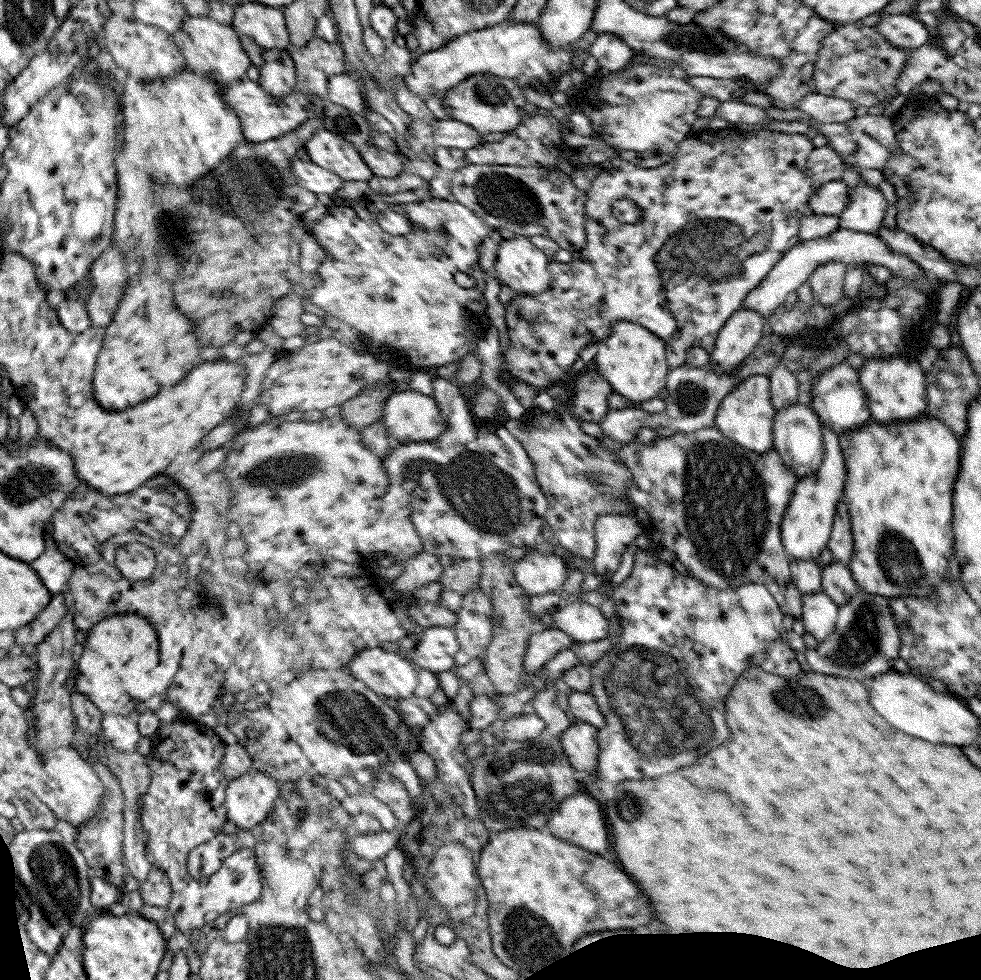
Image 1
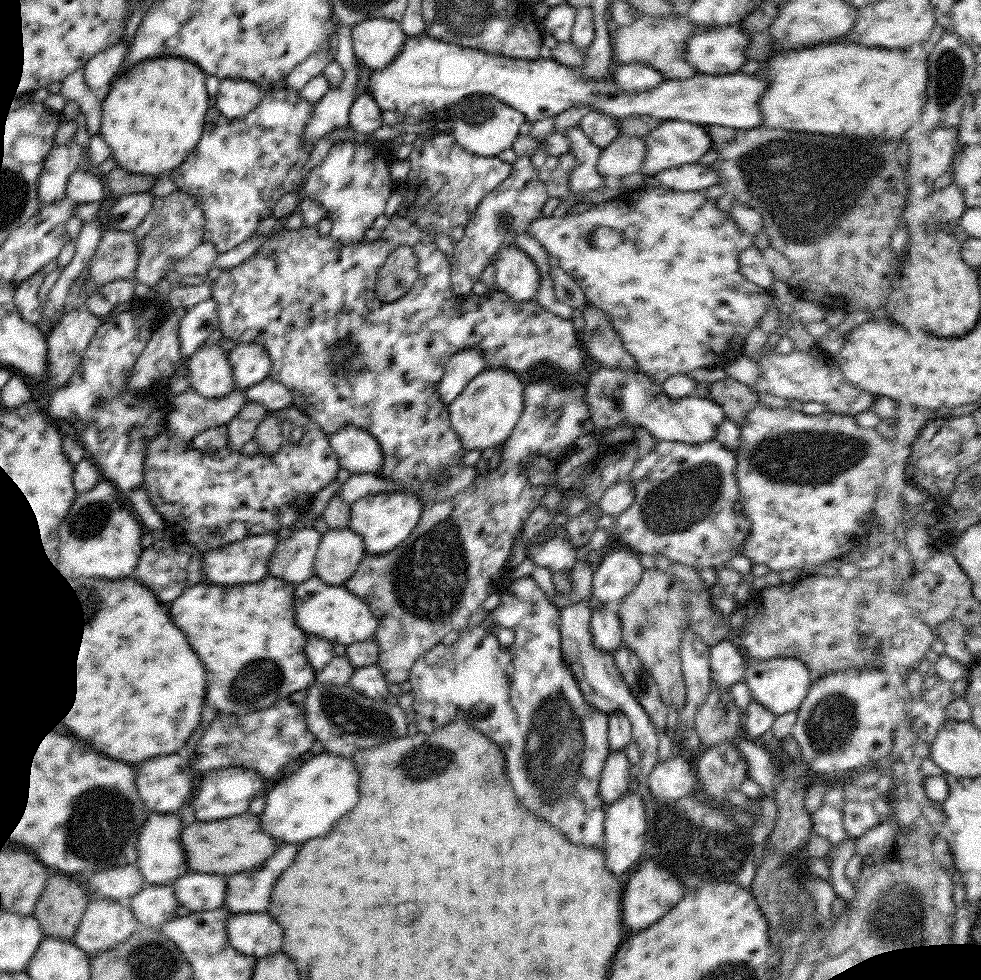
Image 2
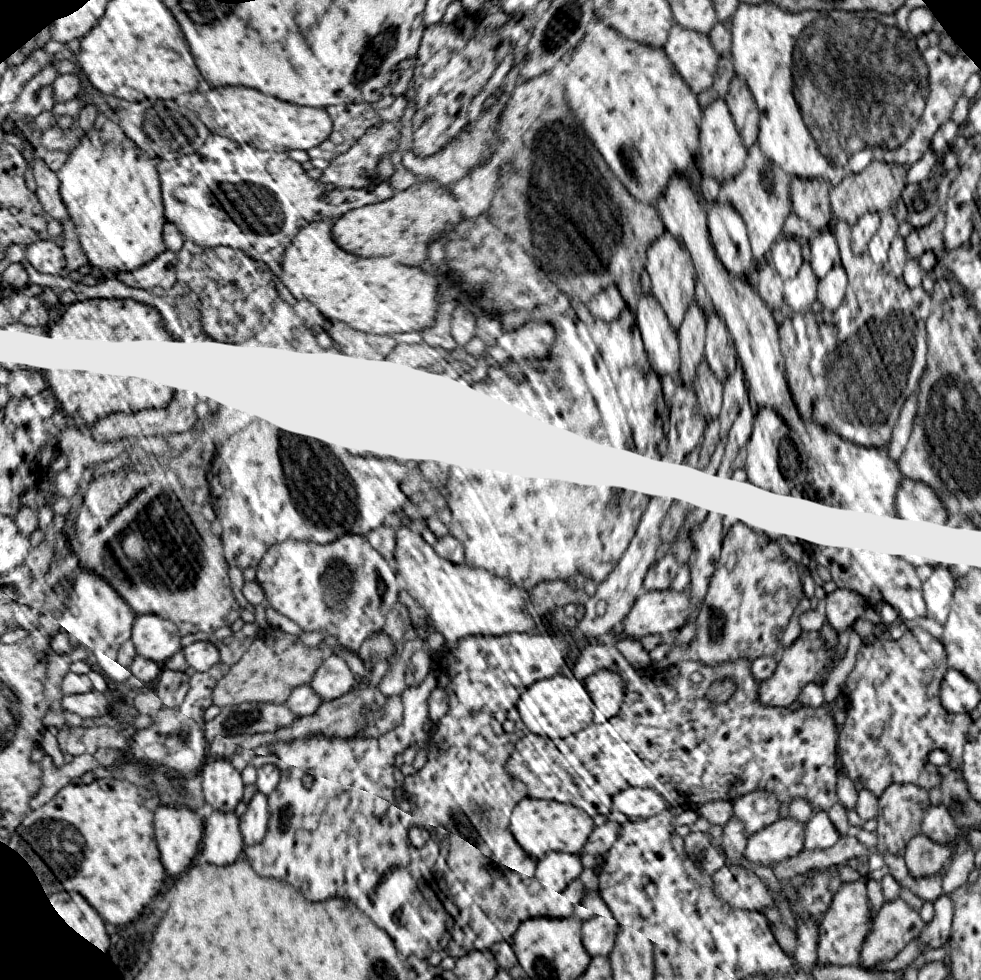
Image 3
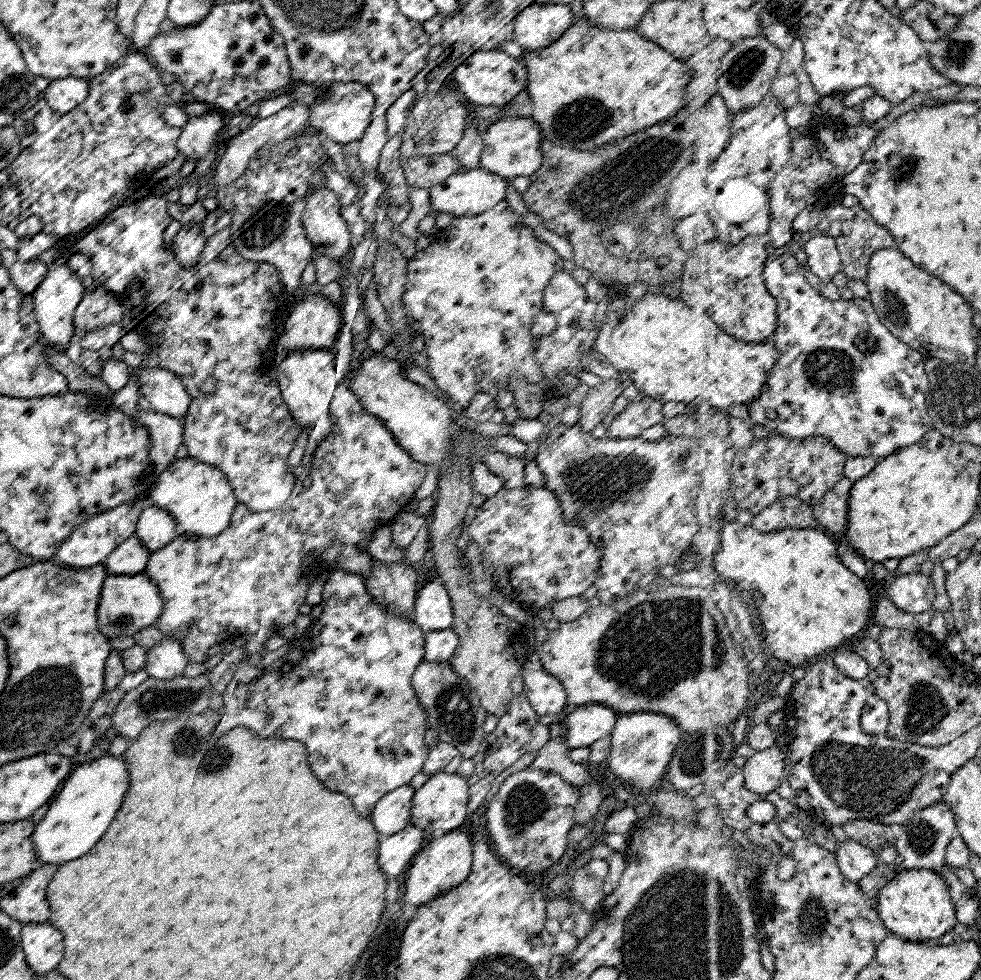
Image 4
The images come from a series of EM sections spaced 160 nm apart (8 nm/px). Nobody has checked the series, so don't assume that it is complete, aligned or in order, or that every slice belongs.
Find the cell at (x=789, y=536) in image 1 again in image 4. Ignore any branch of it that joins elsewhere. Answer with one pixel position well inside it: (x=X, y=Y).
(x=126, y=603)

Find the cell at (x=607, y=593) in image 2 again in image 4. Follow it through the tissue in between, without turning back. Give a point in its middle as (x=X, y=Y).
(x=430, y=612)

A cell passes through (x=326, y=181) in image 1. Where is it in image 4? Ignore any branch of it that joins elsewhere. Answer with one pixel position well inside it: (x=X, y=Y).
(x=470, y=193)

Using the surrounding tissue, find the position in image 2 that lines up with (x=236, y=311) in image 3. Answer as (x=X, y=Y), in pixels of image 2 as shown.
(x=948, y=459)

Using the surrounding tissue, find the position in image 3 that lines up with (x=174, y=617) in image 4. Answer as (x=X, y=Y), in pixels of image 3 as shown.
(x=515, y=932)

